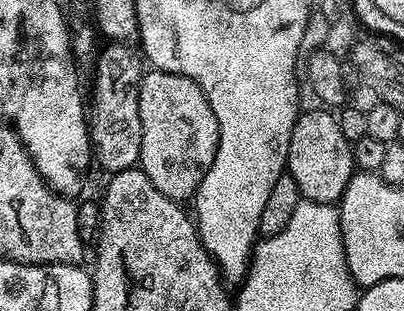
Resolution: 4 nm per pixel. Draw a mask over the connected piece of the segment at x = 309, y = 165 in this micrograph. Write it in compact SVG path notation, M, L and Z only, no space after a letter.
M304 110L293 125L293 137L289 141L286 174L297 181L297 189L304 199L318 203L338 204L342 200L349 181L357 173L352 144L341 133L338 118L330 110Z

